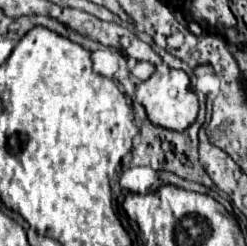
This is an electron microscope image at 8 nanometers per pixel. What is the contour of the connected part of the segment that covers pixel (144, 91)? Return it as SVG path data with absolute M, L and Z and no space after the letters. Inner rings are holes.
M166 65L156 67L156 71L146 79L140 81L136 87L136 101L140 101L154 125L172 129L172 131L184 131L196 121L198 115L198 97L190 89L190 77L180 69L170 69Z

